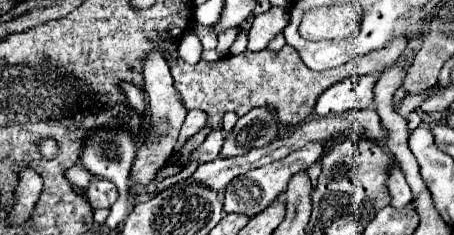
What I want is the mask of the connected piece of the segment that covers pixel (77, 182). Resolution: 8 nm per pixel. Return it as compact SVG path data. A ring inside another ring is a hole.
M74 165L72 169L68 169L66 171L66 177L68 177L68 181L78 189L78 191L84 191L86 189L86 185L94 179L90 173L86 173L86 169L82 169L80 165Z

